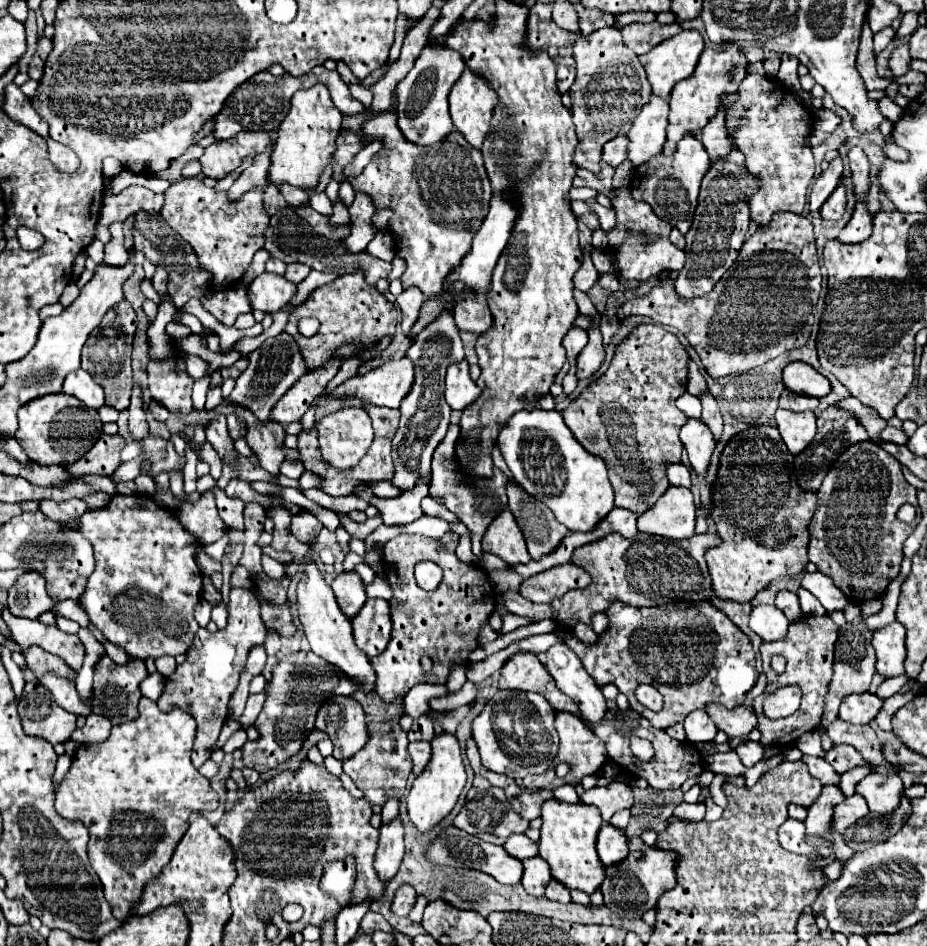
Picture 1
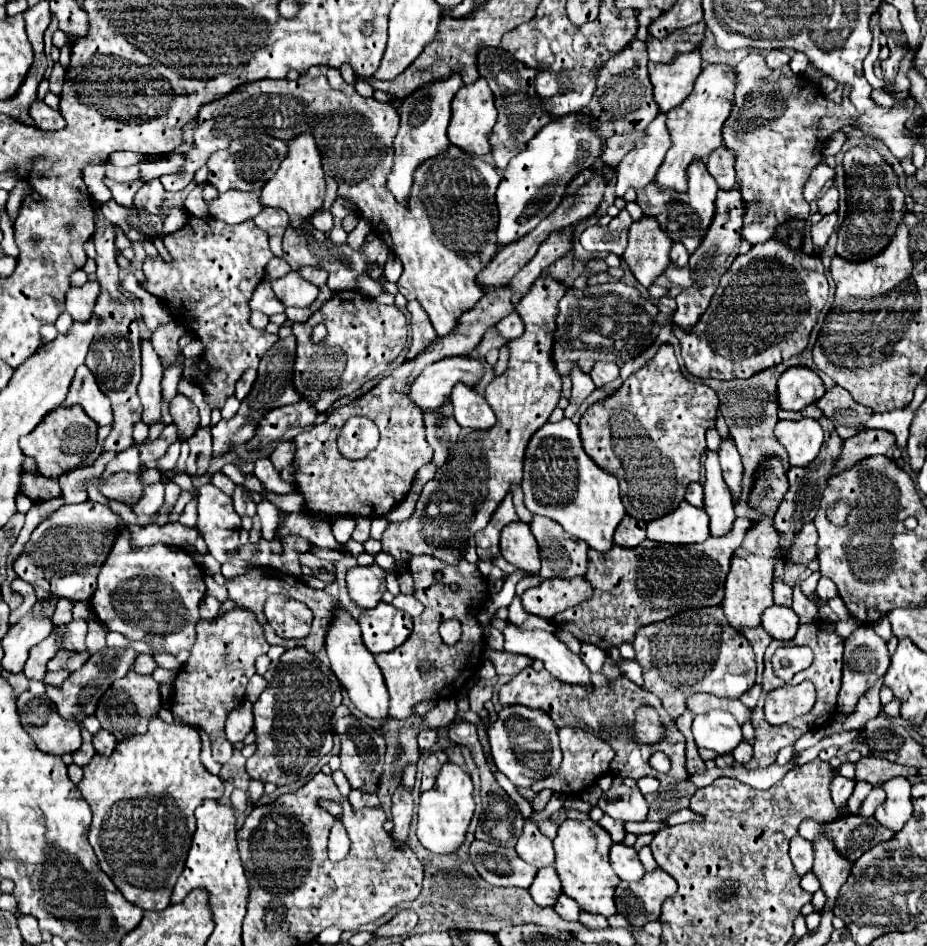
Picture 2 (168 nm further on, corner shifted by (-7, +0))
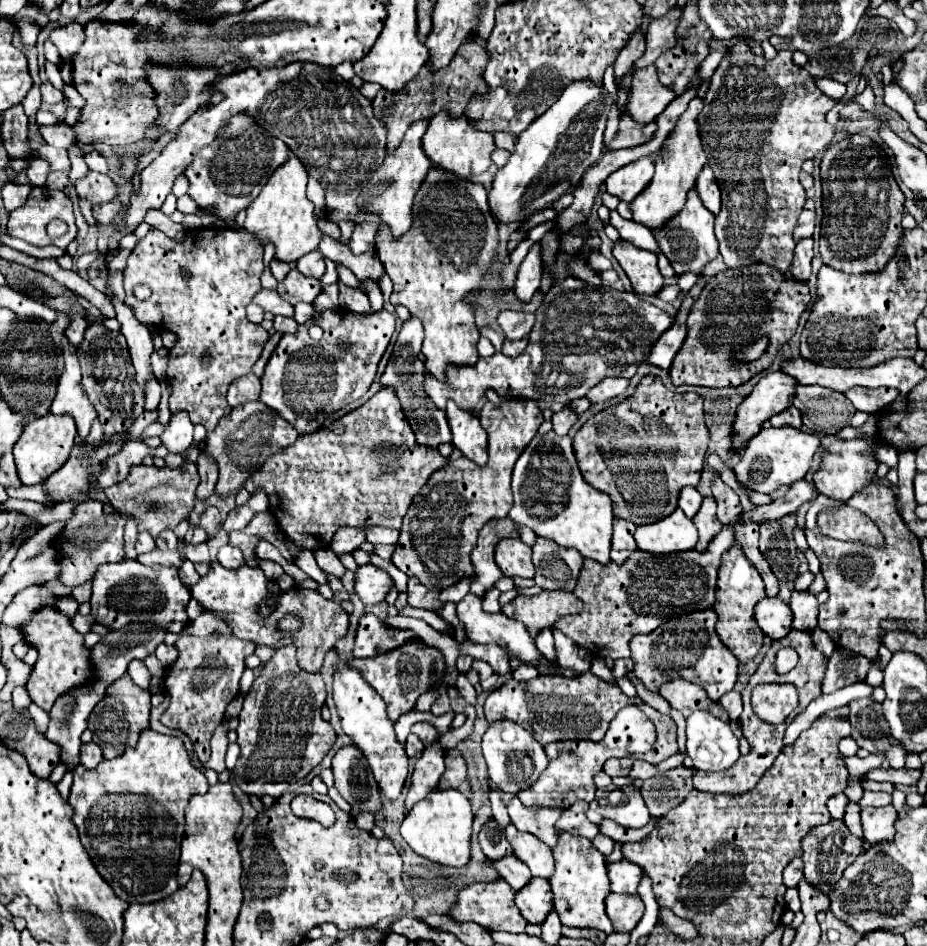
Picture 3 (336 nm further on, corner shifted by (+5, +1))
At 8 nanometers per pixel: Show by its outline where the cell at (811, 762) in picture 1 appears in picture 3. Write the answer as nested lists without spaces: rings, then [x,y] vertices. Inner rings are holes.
[[[838,793],[838,795],[828,799],[828,811],[830,811],[832,819],[842,819],[844,817],[846,803],[848,803],[848,797],[844,793]]]

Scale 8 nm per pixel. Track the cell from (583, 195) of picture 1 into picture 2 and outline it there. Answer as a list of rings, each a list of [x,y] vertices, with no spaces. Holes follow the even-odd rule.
[[[660,114],[646,130],[646,136],[636,142],[636,148],[624,156],[618,164],[616,196],[624,196],[628,188],[640,190],[654,182],[654,176],[664,162],[670,146],[670,134],[666,128],[666,116]]]

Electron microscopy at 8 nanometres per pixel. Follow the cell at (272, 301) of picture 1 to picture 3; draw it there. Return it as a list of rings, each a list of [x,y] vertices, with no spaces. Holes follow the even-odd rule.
[[[292,269],[284,281],[278,283],[276,291],[280,293],[280,297],[284,297],[284,301],[288,301],[290,305],[298,305],[300,301],[312,303],[316,299],[316,295],[322,291],[320,283],[312,277],[304,277],[298,269]]]

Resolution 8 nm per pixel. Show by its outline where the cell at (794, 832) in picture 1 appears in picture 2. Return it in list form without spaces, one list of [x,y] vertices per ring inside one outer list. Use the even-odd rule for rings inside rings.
[[[792,838],[790,842],[790,858],[794,864],[794,870],[804,876],[812,870],[812,844],[804,838]]]

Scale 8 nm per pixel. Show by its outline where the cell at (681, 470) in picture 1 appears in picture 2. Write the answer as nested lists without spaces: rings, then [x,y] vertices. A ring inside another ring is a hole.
[[[692,484],[688,486],[688,494],[686,494],[686,502],[690,502],[692,506],[696,508],[702,508],[704,506],[704,490],[702,490],[702,484]]]

